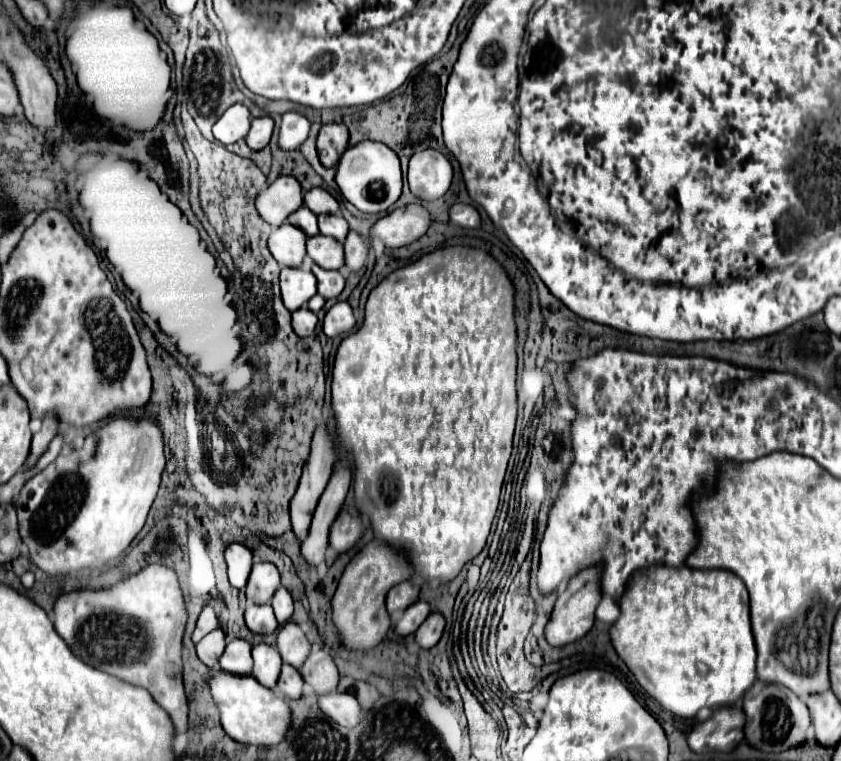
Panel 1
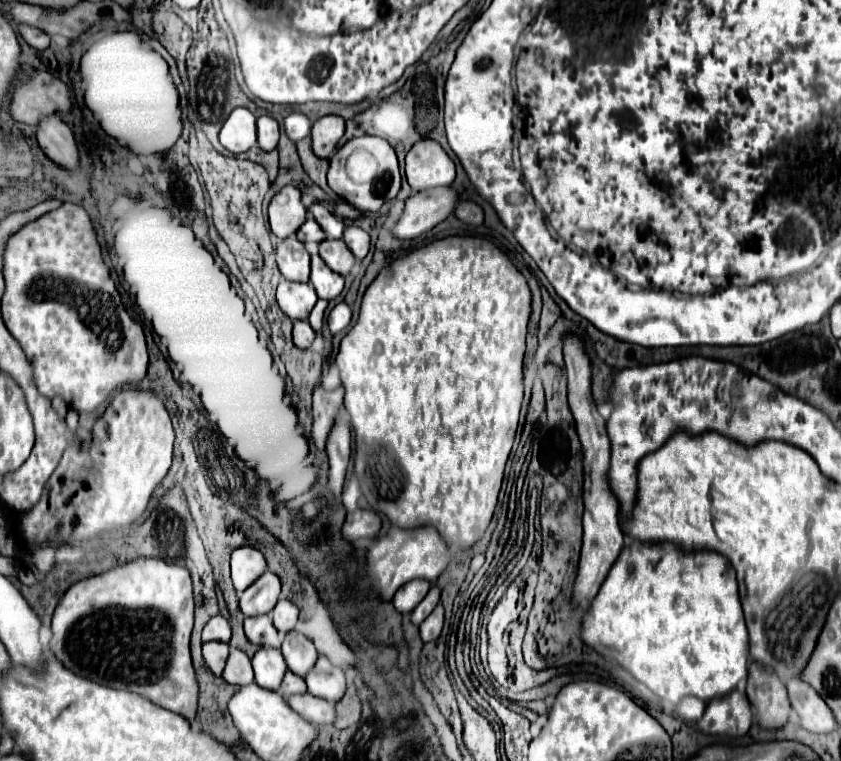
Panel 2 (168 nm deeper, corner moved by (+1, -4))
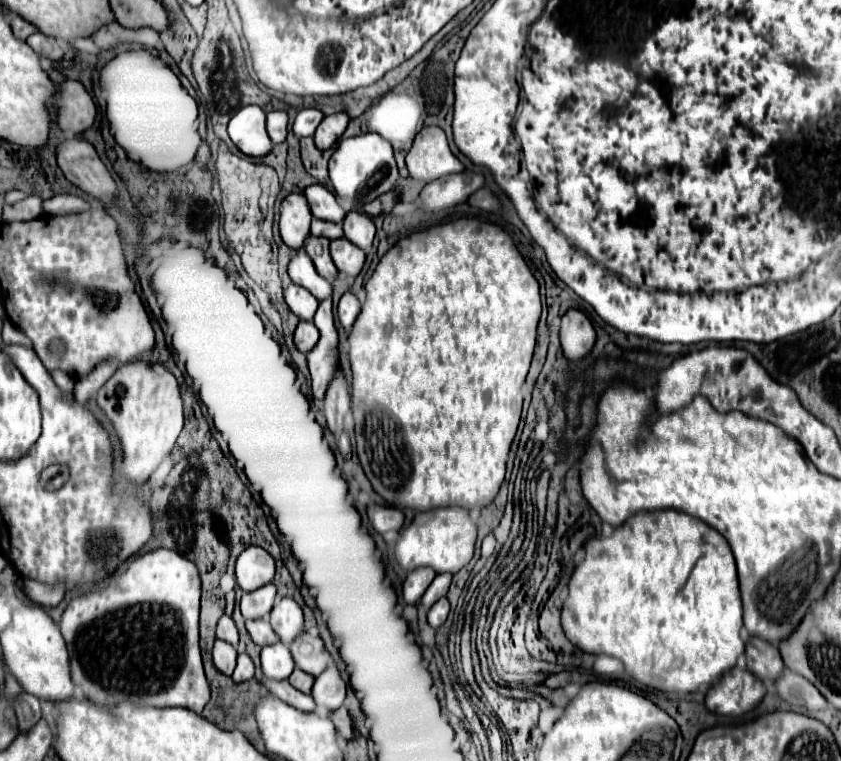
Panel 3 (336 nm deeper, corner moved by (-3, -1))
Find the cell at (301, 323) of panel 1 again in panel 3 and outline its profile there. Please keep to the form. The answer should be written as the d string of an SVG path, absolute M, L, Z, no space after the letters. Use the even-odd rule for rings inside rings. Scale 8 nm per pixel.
M300 321L296 327L296 333L294 333L294 345L298 347L298 351L308 353L318 343L318 337L320 337L320 333L312 321Z

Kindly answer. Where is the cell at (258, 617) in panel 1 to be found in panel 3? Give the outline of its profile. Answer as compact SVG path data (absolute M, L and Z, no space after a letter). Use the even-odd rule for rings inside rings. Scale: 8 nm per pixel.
M256 619L256 621L246 621L246 629L252 637L252 641L260 647L264 645L272 645L278 641L278 635L272 631L268 619Z

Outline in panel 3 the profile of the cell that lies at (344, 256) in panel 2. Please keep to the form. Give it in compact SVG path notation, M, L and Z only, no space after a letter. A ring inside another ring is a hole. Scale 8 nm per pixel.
M334 239L330 243L330 255L334 259L334 265L340 273L356 277L364 267L364 251L360 247L354 247L348 239Z

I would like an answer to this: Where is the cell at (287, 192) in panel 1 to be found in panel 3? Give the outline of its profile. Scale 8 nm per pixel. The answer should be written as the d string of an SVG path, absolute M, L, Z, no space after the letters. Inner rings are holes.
M288 195L280 205L280 235L284 243L292 249L304 247L306 237L310 235L312 213L304 195Z

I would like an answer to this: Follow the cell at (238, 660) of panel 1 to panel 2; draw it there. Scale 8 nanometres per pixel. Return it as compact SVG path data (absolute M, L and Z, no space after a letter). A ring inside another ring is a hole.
M230 648L230 656L228 656L226 668L222 672L222 678L228 684L236 684L236 686L244 686L244 684L254 682L252 664L250 664L250 658L246 656L246 652L242 652L238 648Z

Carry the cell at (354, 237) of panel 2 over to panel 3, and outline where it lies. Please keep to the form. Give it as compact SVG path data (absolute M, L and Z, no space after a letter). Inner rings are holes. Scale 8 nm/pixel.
M348 211L344 217L344 237L352 241L354 245L362 247L364 251L370 251L374 241L376 227L372 219L362 211Z

